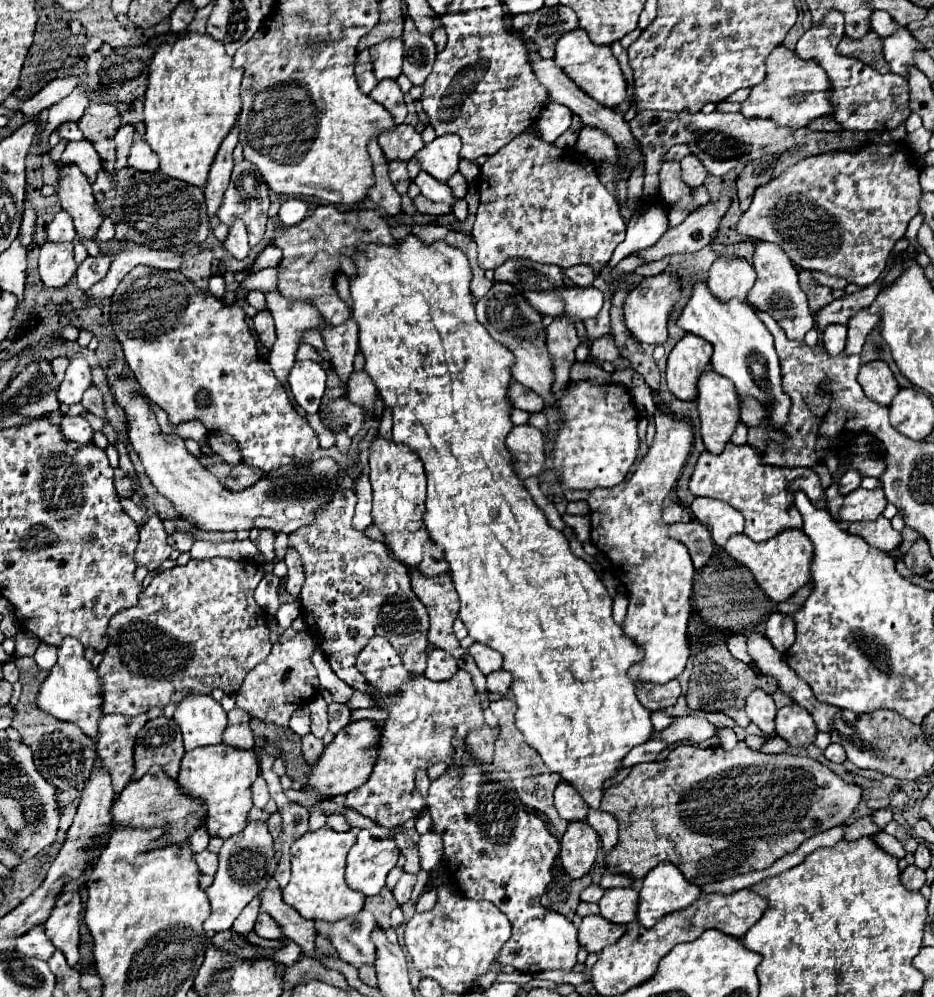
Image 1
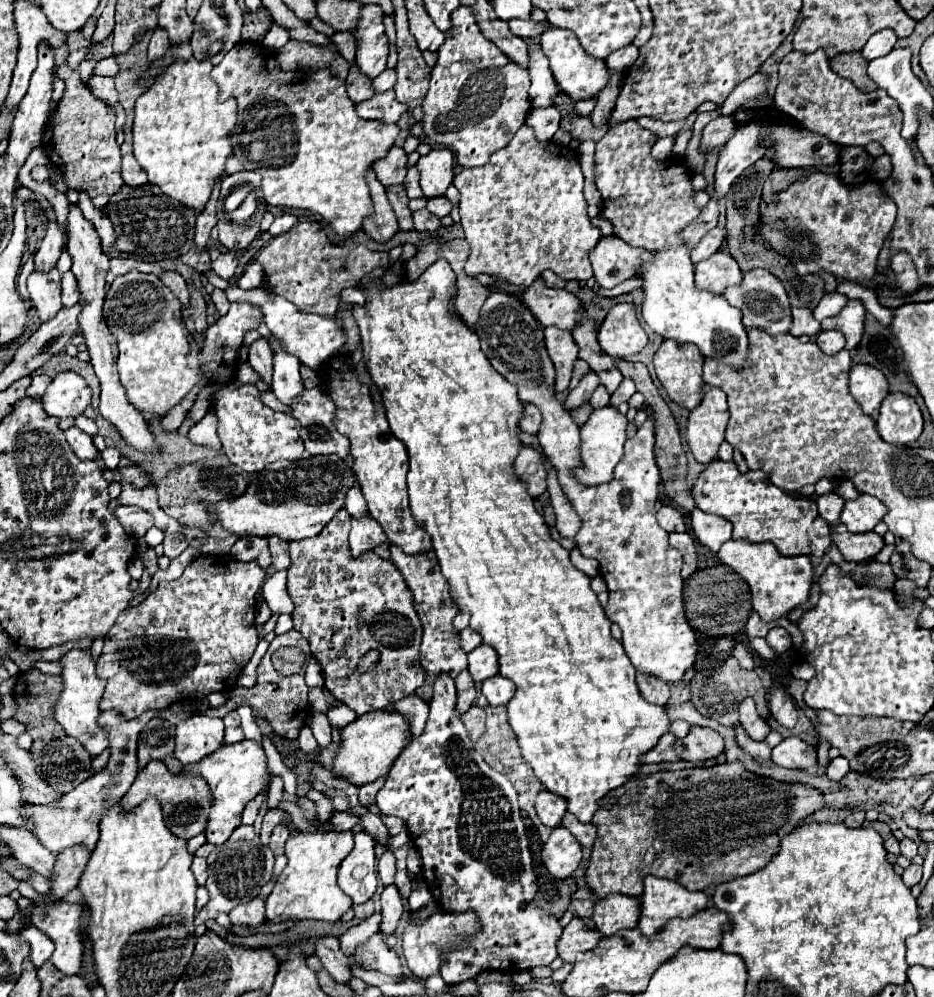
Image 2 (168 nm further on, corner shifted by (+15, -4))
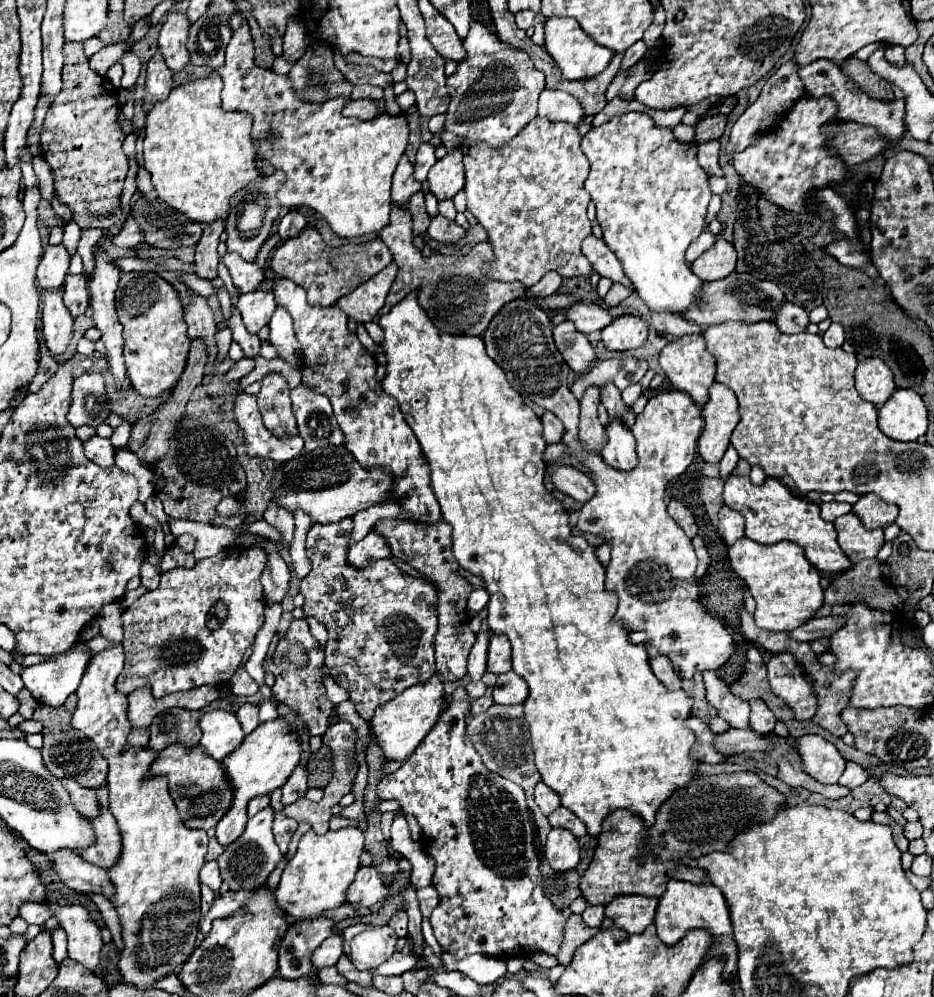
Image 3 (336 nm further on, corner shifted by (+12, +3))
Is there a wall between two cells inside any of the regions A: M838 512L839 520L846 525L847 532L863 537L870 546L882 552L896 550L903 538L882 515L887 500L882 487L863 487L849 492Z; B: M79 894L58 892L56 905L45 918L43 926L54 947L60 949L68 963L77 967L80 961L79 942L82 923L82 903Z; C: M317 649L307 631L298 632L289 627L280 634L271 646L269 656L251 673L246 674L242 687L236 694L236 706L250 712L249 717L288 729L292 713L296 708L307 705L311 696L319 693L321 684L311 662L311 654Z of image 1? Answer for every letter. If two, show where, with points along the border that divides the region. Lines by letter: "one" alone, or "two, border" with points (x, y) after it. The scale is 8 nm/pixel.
A: two, border (881, 515), (871, 520), (857, 520), (845, 524)
B: one
C: one

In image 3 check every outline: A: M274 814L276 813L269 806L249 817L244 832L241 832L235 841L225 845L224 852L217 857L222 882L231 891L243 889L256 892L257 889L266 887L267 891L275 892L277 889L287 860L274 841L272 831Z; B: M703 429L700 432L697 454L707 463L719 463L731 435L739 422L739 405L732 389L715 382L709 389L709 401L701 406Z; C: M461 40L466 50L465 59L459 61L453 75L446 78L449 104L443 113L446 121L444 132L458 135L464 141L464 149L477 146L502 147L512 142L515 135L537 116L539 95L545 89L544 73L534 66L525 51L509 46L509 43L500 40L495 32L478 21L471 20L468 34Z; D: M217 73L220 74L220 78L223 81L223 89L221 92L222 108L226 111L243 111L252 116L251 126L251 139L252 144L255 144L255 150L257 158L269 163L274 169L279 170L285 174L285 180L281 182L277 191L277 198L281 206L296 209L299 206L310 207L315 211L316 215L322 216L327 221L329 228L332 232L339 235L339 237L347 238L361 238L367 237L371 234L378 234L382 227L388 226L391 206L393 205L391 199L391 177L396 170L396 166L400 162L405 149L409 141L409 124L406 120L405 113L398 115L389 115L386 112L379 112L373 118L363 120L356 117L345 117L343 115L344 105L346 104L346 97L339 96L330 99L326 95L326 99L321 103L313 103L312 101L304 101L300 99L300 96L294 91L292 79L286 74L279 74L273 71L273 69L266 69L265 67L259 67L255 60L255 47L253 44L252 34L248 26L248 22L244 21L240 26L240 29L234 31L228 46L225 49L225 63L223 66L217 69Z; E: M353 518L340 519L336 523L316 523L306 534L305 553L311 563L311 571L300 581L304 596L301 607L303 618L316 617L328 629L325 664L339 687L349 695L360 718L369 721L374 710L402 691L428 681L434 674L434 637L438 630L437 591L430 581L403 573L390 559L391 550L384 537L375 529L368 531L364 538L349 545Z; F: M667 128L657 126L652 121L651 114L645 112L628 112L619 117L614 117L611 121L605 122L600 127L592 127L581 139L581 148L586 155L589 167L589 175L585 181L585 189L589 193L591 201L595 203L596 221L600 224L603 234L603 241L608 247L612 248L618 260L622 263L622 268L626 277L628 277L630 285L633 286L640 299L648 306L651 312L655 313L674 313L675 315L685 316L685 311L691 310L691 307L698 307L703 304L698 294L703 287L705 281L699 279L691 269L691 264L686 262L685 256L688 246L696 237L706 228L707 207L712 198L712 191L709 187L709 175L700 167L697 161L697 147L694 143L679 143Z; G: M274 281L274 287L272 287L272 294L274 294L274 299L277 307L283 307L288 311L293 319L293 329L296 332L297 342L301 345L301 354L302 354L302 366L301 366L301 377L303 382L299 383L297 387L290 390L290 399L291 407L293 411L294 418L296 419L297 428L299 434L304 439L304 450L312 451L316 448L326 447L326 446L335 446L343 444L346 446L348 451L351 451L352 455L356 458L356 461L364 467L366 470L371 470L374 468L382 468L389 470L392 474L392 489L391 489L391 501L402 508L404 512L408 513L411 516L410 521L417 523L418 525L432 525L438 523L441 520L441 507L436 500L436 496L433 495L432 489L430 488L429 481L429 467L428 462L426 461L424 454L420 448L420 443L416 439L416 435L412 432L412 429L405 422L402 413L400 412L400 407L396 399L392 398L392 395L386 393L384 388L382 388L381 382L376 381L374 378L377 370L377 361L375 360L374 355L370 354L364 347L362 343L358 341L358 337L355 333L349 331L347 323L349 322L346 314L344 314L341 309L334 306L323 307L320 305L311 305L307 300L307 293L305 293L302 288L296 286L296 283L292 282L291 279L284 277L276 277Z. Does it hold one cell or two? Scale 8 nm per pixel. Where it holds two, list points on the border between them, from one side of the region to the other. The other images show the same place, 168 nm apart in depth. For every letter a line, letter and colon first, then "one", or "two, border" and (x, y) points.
A: two, border (283, 857), (267, 876), (266, 886)
B: one
C: one
D: one
E: two, border (350, 545), (348, 547), (347, 559), (354, 566), (364, 566), (378, 558), (389, 558)
F: one
G: two, border (303, 381), (329, 400), (336, 422), (344, 436), (343, 443)

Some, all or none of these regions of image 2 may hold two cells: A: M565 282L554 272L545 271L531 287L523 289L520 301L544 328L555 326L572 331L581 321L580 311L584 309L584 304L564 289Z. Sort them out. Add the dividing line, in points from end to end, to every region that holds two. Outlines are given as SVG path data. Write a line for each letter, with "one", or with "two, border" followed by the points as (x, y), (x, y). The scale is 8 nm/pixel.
A: two, border (540, 277), (549, 287), (563, 289)

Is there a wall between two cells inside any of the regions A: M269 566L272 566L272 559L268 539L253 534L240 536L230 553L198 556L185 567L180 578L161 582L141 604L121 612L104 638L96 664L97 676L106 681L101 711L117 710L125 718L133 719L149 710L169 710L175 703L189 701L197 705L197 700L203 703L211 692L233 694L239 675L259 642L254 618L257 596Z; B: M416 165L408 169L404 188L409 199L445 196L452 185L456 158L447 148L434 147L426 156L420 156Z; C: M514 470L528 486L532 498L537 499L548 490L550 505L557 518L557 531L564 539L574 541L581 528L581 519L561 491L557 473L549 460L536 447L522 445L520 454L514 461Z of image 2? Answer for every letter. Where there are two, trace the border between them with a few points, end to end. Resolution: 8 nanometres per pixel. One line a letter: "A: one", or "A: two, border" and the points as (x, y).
A: two, border (229, 554), (239, 561), (254, 561), (264, 571)
B: two, border (416, 165), (415, 167), (419, 172), (420, 188), (424, 195)
C: two, border (543, 456), (542, 460), (547, 470), (548, 489)

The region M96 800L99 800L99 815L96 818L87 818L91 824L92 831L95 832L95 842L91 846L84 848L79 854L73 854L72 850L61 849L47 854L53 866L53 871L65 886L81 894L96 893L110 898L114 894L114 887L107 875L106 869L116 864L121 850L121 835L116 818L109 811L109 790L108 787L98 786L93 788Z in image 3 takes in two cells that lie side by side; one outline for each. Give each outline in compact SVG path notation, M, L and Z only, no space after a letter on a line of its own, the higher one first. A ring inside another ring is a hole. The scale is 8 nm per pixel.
M108 787L93 788L96 800L99 800L99 815L87 818L95 832L95 842L79 852L80 857L102 869L108 869L116 864L121 850L121 835L116 818L109 811Z
M61 849L47 854L53 866L53 871L65 886L81 894L96 893L110 898L114 894L114 887L107 875L106 869L88 863L73 854L72 850Z

